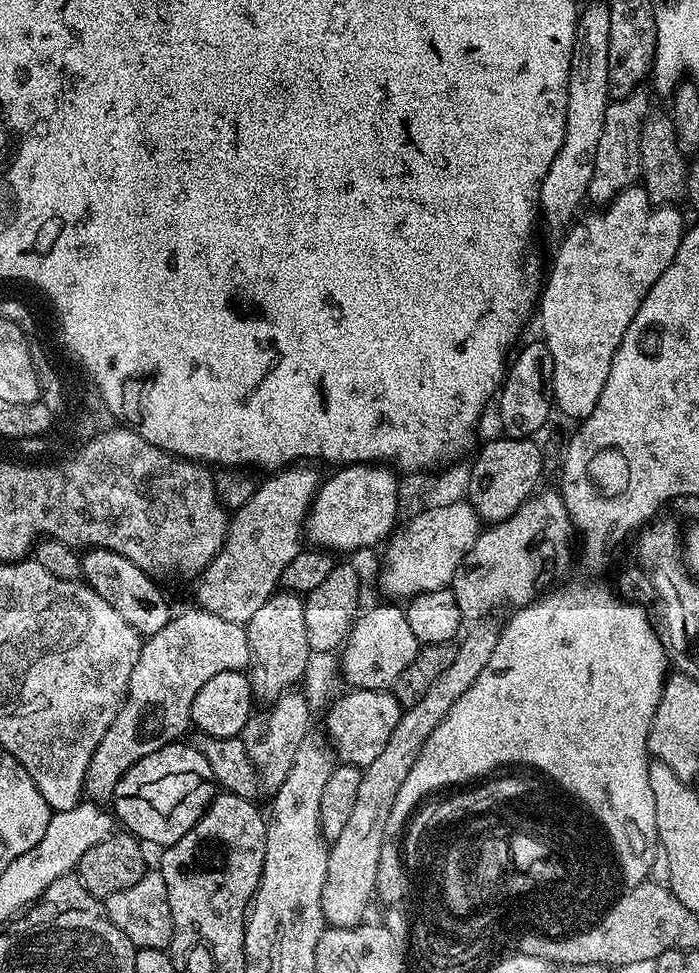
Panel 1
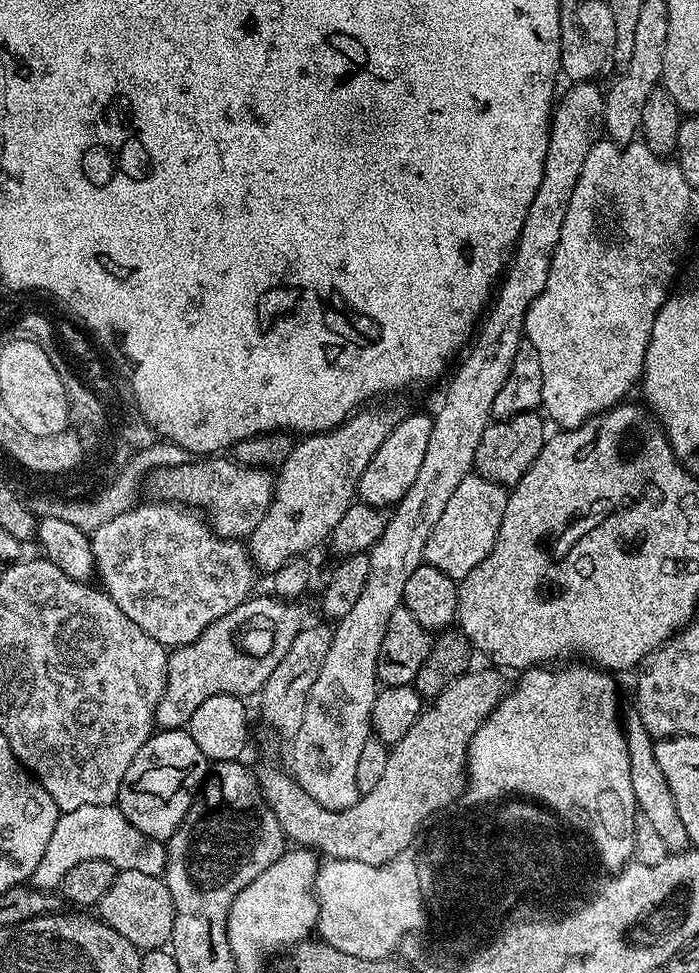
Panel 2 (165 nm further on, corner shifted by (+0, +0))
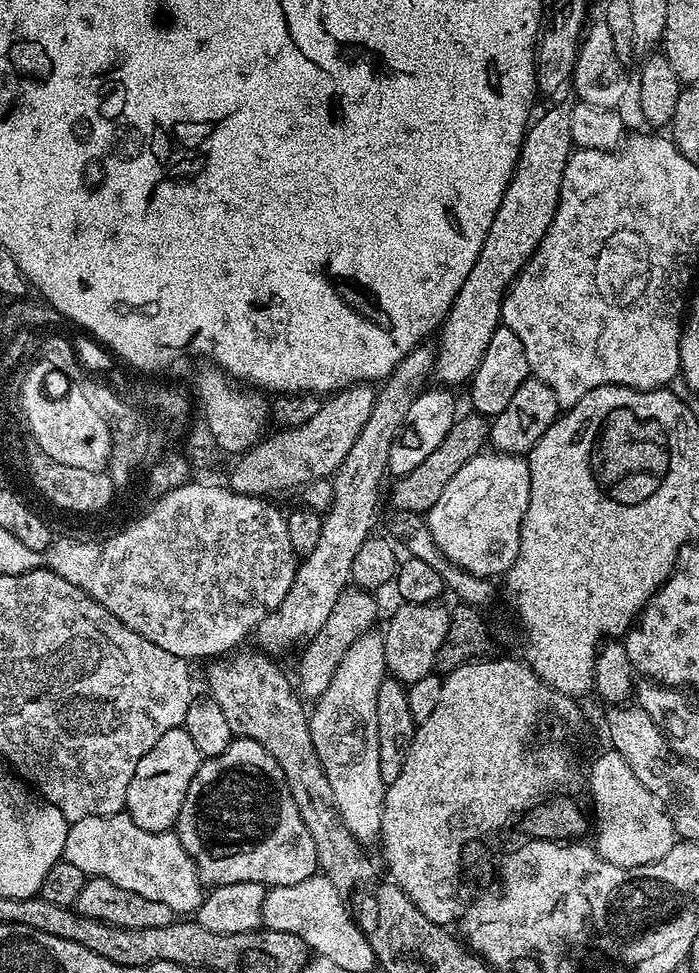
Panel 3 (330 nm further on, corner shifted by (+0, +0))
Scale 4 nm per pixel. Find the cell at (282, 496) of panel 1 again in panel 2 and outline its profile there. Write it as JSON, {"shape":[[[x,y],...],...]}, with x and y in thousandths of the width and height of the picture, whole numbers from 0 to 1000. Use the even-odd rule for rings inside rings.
{"shape":[[[549,413],[516,418],[492,435],[485,436],[482,440],[474,440],[471,444],[449,444],[419,455],[415,471],[409,471],[409,475],[403,475],[403,479],[393,486],[395,503],[389,509],[386,524],[381,524],[381,532],[375,532],[369,541],[363,541],[361,550],[352,556],[353,568],[373,589],[391,590],[401,583],[409,582],[416,575],[433,572],[443,568],[441,566],[445,563],[455,562],[462,555],[465,558],[474,552],[489,528],[495,528],[498,521],[511,513],[518,483],[529,479],[529,471],[541,467],[541,458],[552,454],[552,450],[581,427],[581,420],[572,415],[544,414]]]}

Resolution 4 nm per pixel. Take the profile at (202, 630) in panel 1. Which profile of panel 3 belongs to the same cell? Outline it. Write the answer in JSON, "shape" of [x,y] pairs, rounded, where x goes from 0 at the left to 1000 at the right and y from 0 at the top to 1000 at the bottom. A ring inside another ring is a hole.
{"shape":[[[608,351],[587,360],[587,364],[581,364],[581,368],[575,368],[575,372],[569,372],[569,376],[548,392],[549,400],[545,398],[538,404],[535,421],[529,421],[529,430],[518,440],[518,446],[506,450],[501,467],[495,467],[489,479],[474,490],[475,519],[462,527],[459,549],[449,565],[428,577],[408,617],[375,635],[363,649],[363,657],[372,661],[368,662],[371,669],[401,676],[423,661],[428,663],[455,652],[466,635],[472,635],[484,615],[499,603],[508,570],[518,557],[534,550],[538,521],[544,518],[544,492],[557,488],[558,458],[564,458],[564,450],[578,439],[578,431],[581,425],[587,425],[587,417],[599,404],[604,391],[615,386],[622,377],[624,359]]]}

